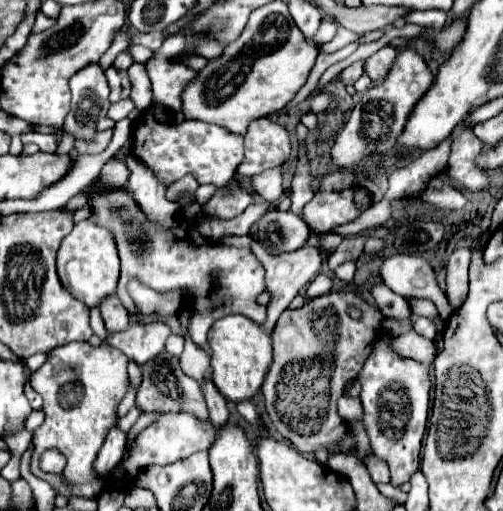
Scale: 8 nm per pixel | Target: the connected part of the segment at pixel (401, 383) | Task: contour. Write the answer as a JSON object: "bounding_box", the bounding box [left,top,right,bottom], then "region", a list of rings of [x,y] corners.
{"bounding_box":[357,328,431,486],"region":[[[383,328],[357,380],[363,386],[359,398],[363,404],[363,424],[369,432],[373,454],[387,462],[391,470],[391,484],[401,486],[419,470],[419,450],[429,416],[431,376],[427,364],[397,354],[391,348],[391,338],[393,336],[389,330]]]}

